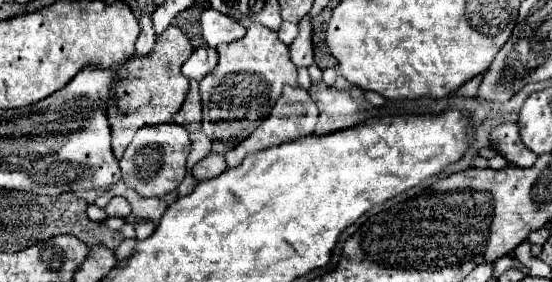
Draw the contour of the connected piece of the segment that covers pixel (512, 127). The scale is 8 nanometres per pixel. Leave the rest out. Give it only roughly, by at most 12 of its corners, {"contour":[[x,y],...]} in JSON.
{"contour":[[504,123],[492,133],[508,163],[532,167],[536,155],[522,145],[518,125]]}

